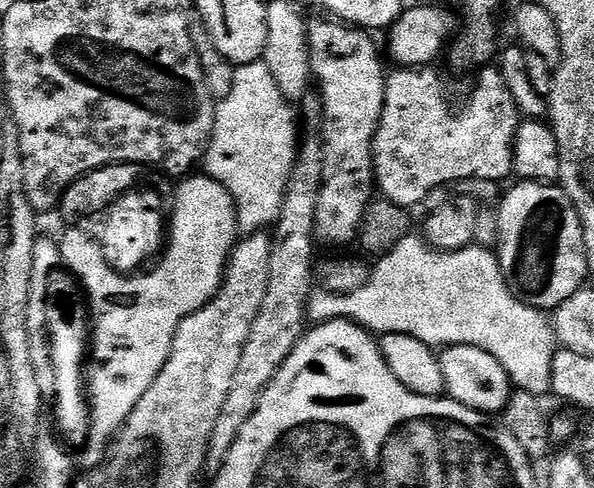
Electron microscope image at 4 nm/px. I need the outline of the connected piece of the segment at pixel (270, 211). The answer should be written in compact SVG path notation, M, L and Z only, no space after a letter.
M263 60L239 66L230 95L226 95L226 99L216 105L212 140L208 142L202 169L207 176L222 183L222 187L226 187L234 199L236 223L241 234L251 235L267 230L275 226L276 220L280 218L286 183L290 179L298 148L298 121L292 118L292 109L293 106L284 98L282 91L278 91L278 83L274 83L274 75L270 75L270 67L266 67Z

